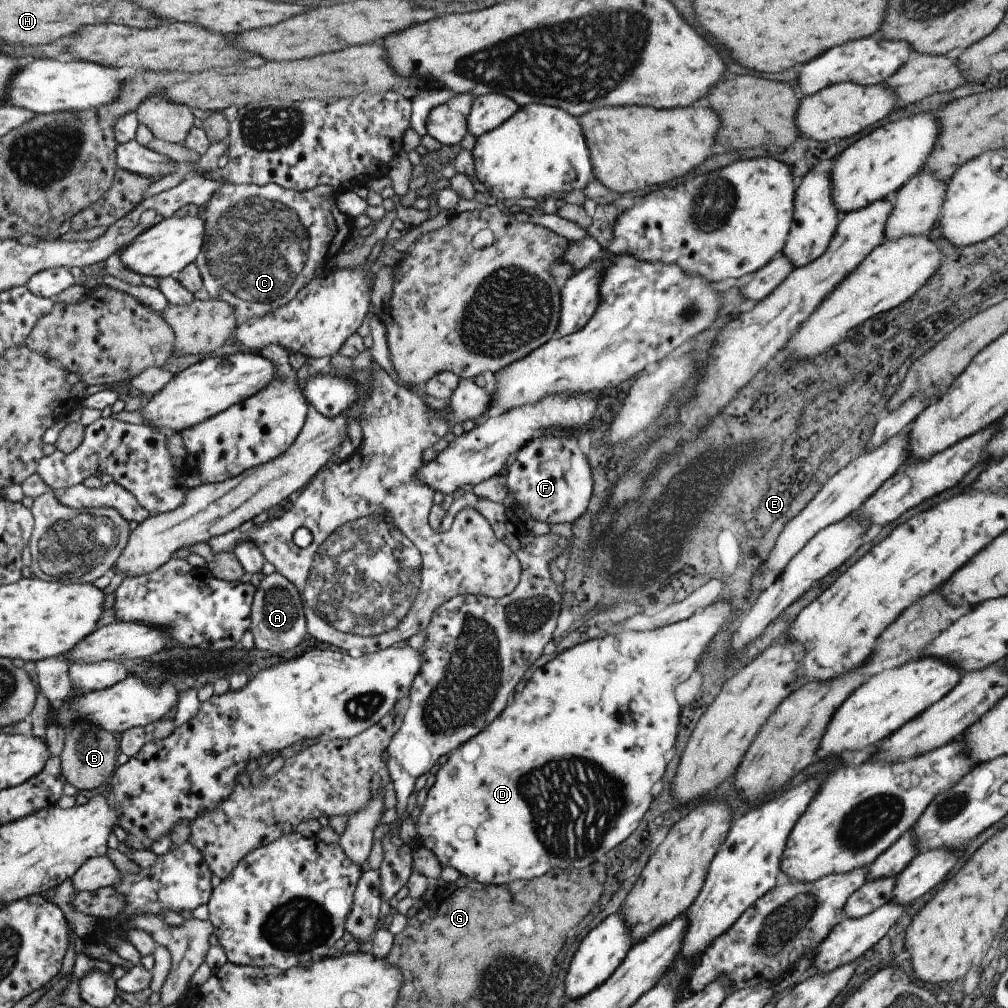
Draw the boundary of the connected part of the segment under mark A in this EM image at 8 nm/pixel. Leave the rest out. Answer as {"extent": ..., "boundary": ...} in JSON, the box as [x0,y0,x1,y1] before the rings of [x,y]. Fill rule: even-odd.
{"extent":[251,574,309,653],"boundary":[[[274,574],[256,578],[256,590],[251,606],[251,627],[255,648],[261,651],[282,653],[293,649],[301,650],[309,644],[307,622],[304,617],[302,592],[283,574]]]}

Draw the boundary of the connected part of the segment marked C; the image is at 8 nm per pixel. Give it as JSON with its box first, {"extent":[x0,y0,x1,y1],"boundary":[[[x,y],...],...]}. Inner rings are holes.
{"extent":[194,183,353,327],"boundary":[[[222,183],[213,192],[201,215],[205,224],[204,240],[201,251],[197,254],[194,263],[197,264],[204,288],[211,298],[227,302],[235,310],[235,318],[239,318],[237,321],[238,327],[244,324],[244,321],[263,317],[265,314],[270,314],[270,312],[277,310],[281,306],[286,306],[299,293],[300,289],[311,282],[312,278],[315,277],[314,272],[316,272],[316,269],[325,262],[328,262],[328,258],[332,258],[332,256],[336,256],[336,254],[341,252],[343,246],[350,241],[353,219],[347,214],[340,212],[336,204],[335,193],[336,190],[333,186],[328,185],[318,185],[316,188],[300,192],[294,189],[285,189],[272,183],[264,186],[252,183],[243,185]]]}

